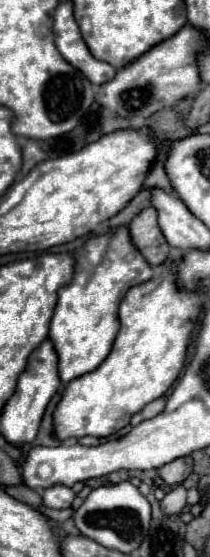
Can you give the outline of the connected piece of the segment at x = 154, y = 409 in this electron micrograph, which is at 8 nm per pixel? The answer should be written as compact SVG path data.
M158 398L158 400L150 402L150 404L148 404L144 410L140 410L138 414L134 414L134 416L132 416L132 420L130 420L130 426L136 426L136 424L140 424L140 422L144 422L144 420L150 420L150 418L158 416L158 414L162 412L164 404L166 404L166 400L164 400L164 398Z

